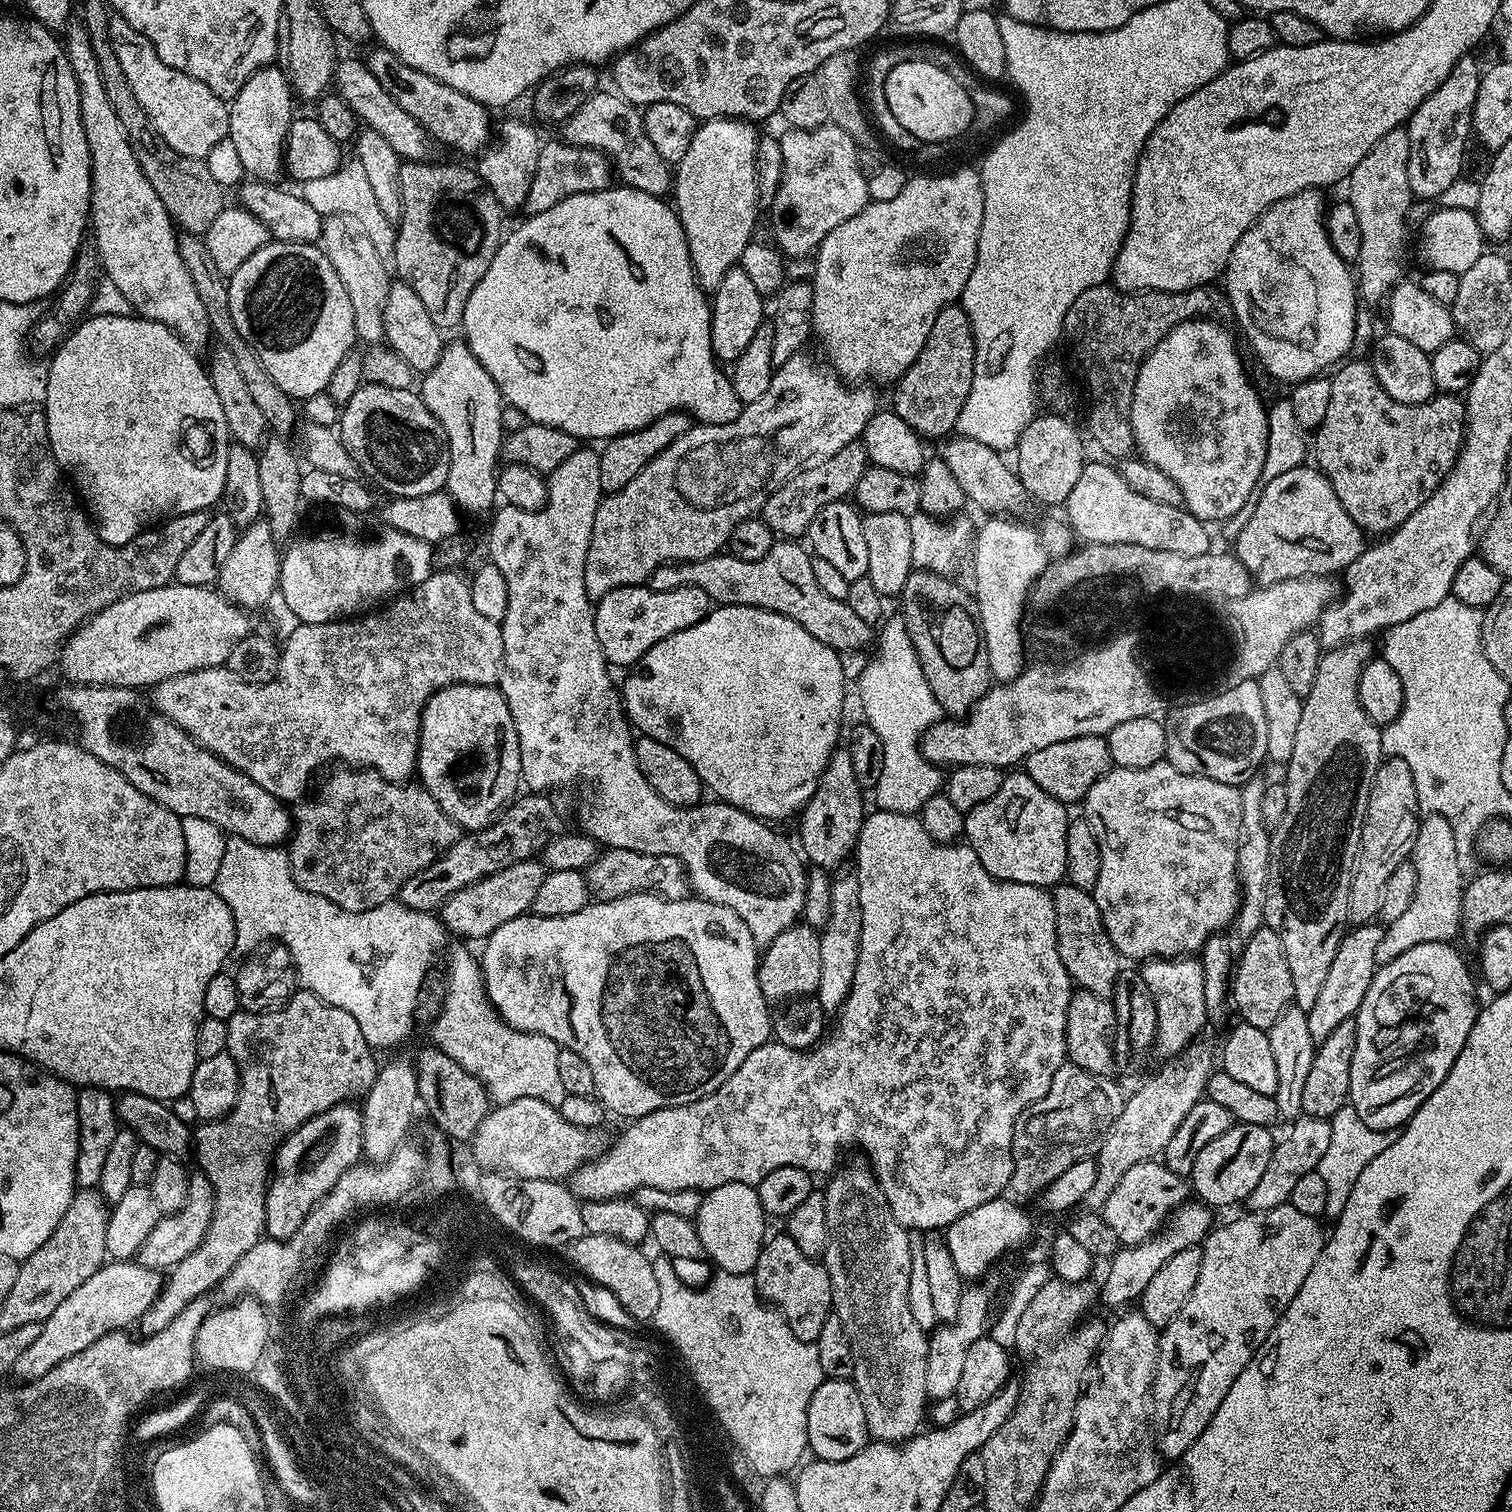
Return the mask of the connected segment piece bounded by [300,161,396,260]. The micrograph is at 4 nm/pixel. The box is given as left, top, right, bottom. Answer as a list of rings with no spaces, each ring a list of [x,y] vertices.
[[[360,161],[341,163],[340,168],[326,178],[310,179],[303,183],[300,190],[301,196],[306,202],[318,210],[321,216],[339,215],[352,217],[356,222],[365,227],[366,234],[369,235],[371,242],[379,257],[389,259],[396,249],[396,228],[393,221],[386,218],[382,213],[374,190],[371,189],[370,182],[367,181],[366,170],[363,169]]]

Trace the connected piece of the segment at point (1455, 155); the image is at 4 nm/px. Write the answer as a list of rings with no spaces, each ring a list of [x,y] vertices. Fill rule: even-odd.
[[[1469,54],[1454,62],[1454,70],[1446,74],[1446,82],[1434,90],[1414,110],[1406,125],[1410,138],[1410,190],[1413,197],[1435,201],[1456,179],[1464,168],[1464,147],[1473,131],[1472,107],[1478,98],[1482,67]]]

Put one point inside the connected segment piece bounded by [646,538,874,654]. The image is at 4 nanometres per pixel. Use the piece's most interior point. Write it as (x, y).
(783, 582)

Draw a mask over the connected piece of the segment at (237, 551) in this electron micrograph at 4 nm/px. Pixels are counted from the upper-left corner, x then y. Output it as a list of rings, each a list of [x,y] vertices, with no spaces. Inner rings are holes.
[[[261,518],[249,524],[237,535],[234,550],[220,563],[218,590],[227,600],[245,610],[263,609],[272,591],[278,588],[280,578],[281,549],[276,536],[270,530],[267,519]]]

